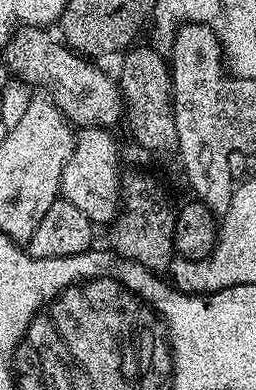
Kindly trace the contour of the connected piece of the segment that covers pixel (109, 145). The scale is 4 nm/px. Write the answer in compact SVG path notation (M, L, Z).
M85 127L77 133L75 151L63 167L60 196L69 201L94 223L117 220L123 209L123 168L117 154L117 141L108 129Z

